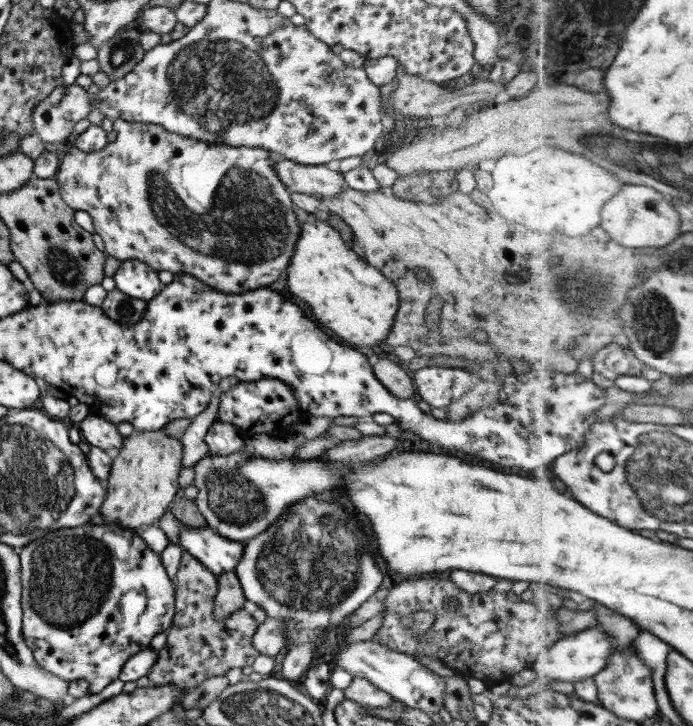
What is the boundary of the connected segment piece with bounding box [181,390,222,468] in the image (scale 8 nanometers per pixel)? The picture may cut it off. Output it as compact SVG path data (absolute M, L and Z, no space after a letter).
M218 390L208 408L198 417L192 419L192 424L188 426L182 436L182 445L184 445L184 456L182 456L181 468L188 468L194 463L202 460L208 453L208 446L204 442L204 438L208 429L215 422L214 415L218 413L218 404L220 404L221 391Z

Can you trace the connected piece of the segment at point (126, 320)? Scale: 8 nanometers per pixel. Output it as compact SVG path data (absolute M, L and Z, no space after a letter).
M113 289L107 292L100 308L114 322L122 326L134 326L144 316L148 303Z

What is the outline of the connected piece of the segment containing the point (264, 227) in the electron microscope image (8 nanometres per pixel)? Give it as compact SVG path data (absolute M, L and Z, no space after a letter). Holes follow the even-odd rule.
M114 119L113 129L116 131L116 140L109 142L102 150L94 153L82 152L73 145L66 146L62 163L59 164L58 170L55 172L55 182L59 186L62 200L75 211L85 210L90 214L93 220L95 237L110 257L120 261L130 259L141 260L157 273L159 270L170 270L173 273L183 272L201 280L208 287L230 294L242 294L243 292L253 291L262 287L268 288L272 282L282 277L282 274L288 268L288 264L290 264L290 258L294 254L294 246L296 246L301 233L301 218L297 218L292 209L292 191L282 184L280 178L276 176L275 162L268 155L269 151L263 148L231 147L222 143L207 144L203 140L168 132L164 130L163 126L159 127L158 124L152 123L128 122L122 119ZM186 230L190 232L190 236L214 234L216 242L214 242L214 246L210 244L210 254L208 254L208 250L200 252L200 250L194 250L194 248L186 246L184 240L178 236L180 232L186 232Z

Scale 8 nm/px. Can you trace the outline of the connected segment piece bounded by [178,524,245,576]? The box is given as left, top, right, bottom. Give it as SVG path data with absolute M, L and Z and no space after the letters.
M179 524L180 546L197 558L216 576L235 571L241 561L245 546L243 543L228 540L214 529L188 529Z

